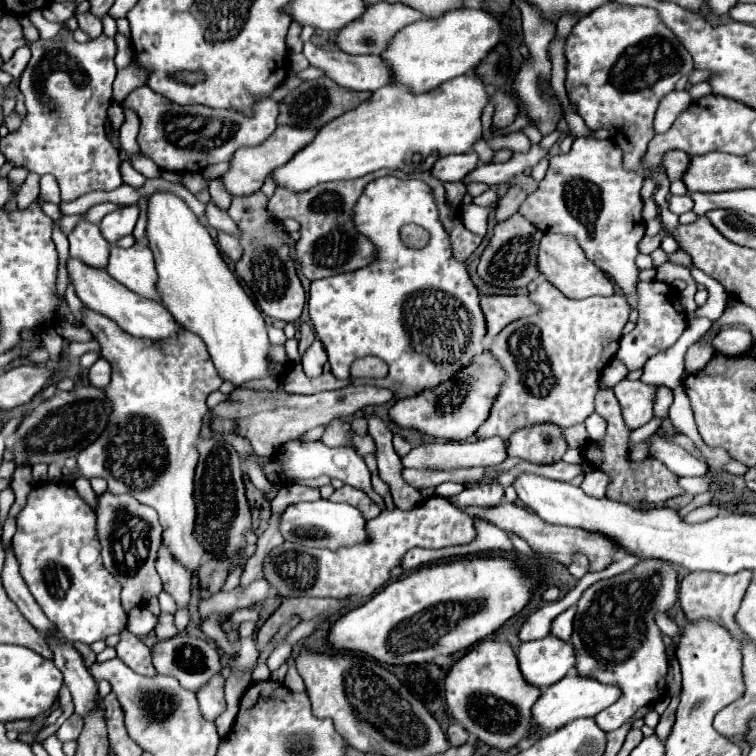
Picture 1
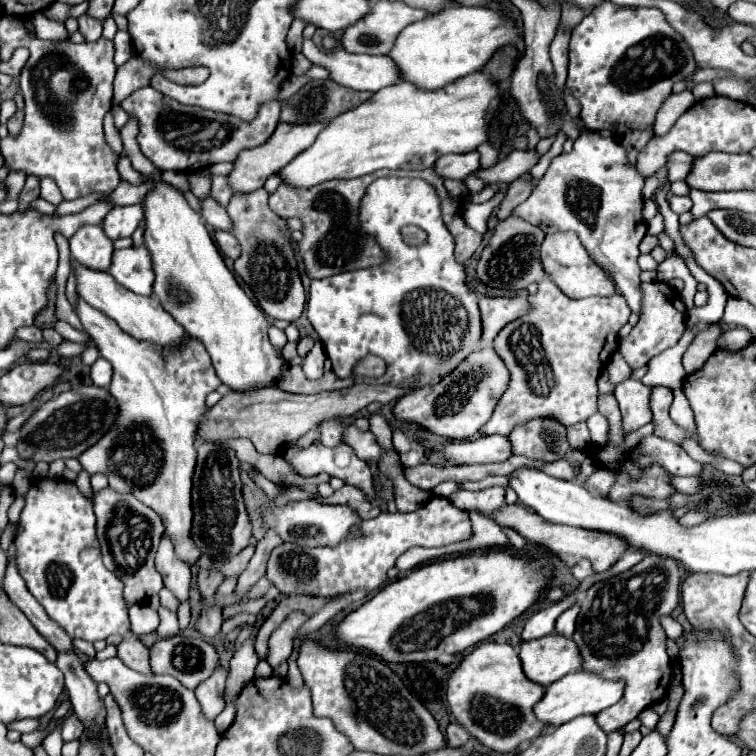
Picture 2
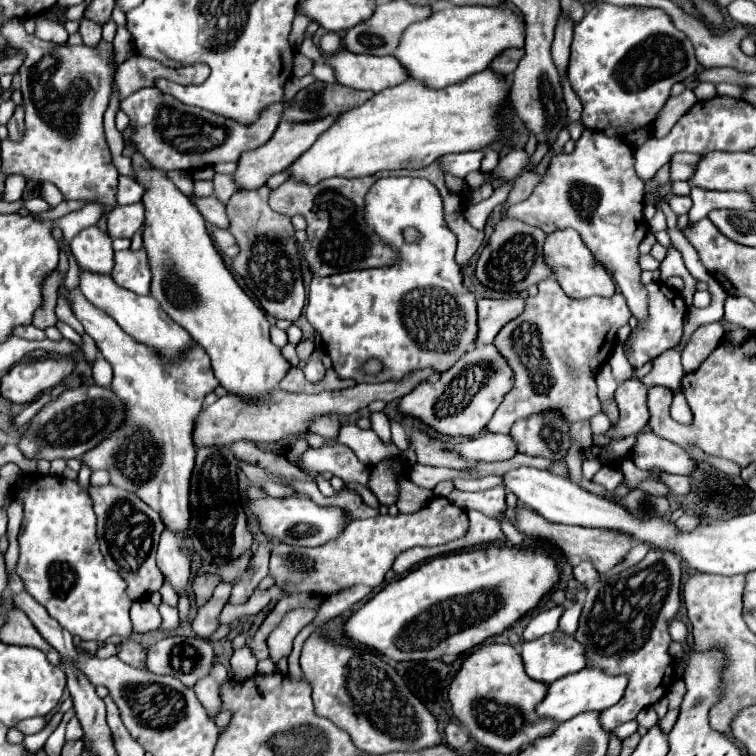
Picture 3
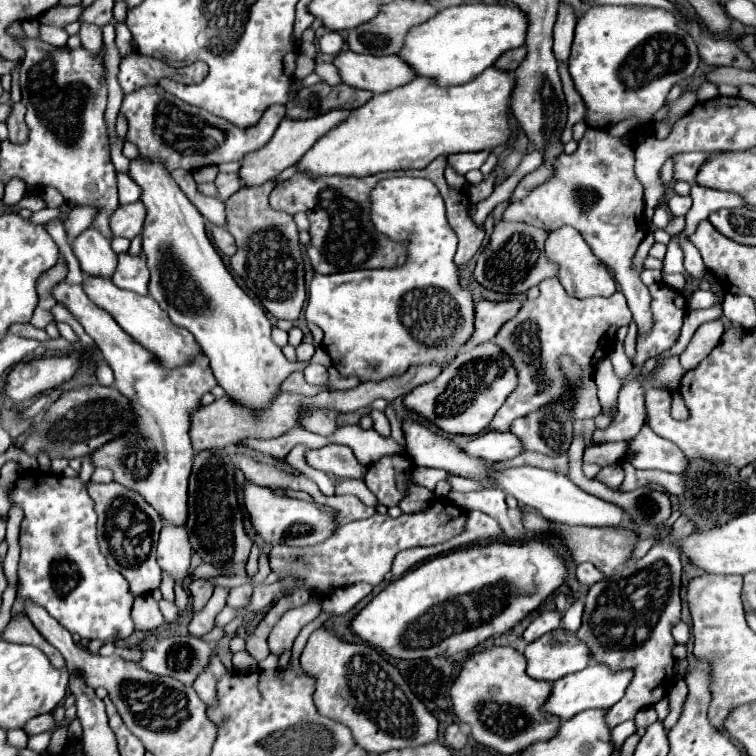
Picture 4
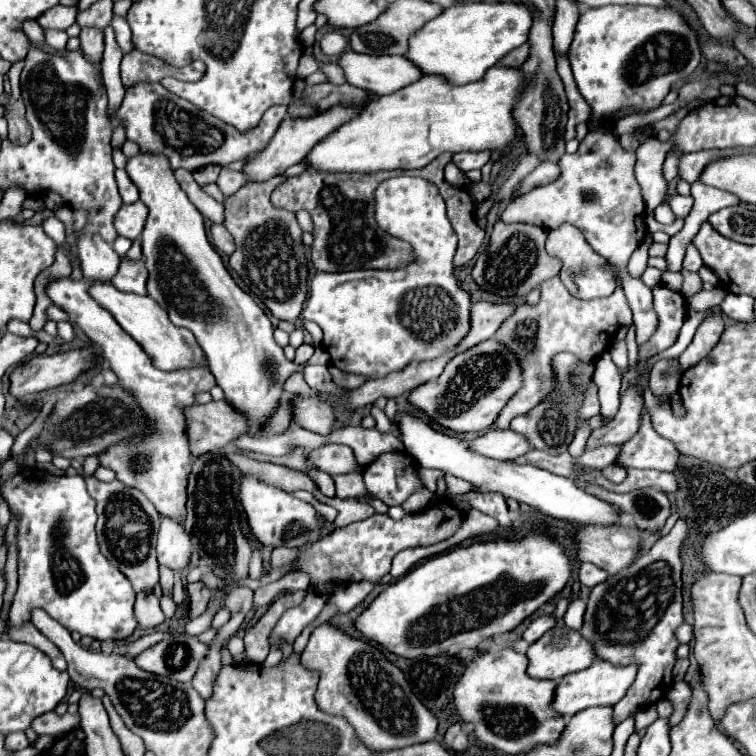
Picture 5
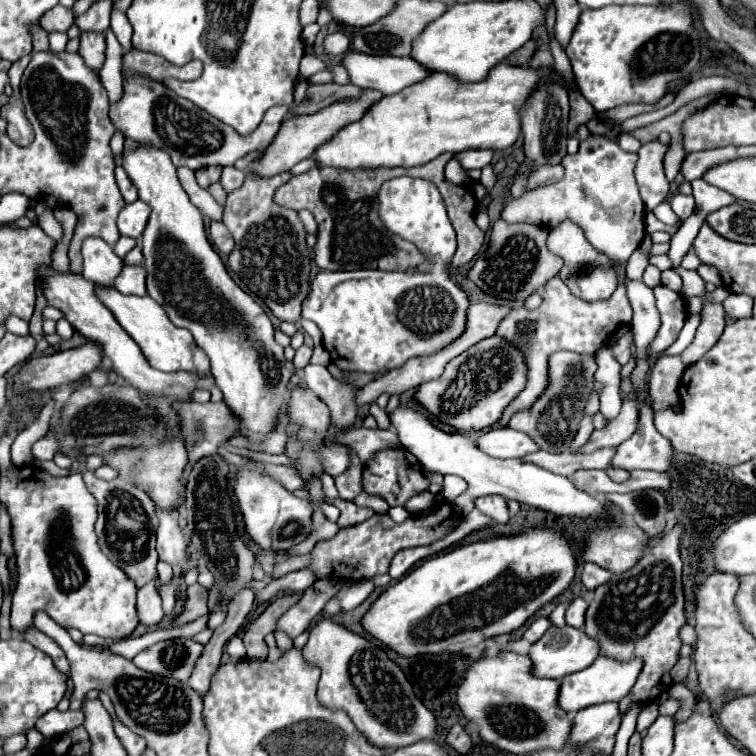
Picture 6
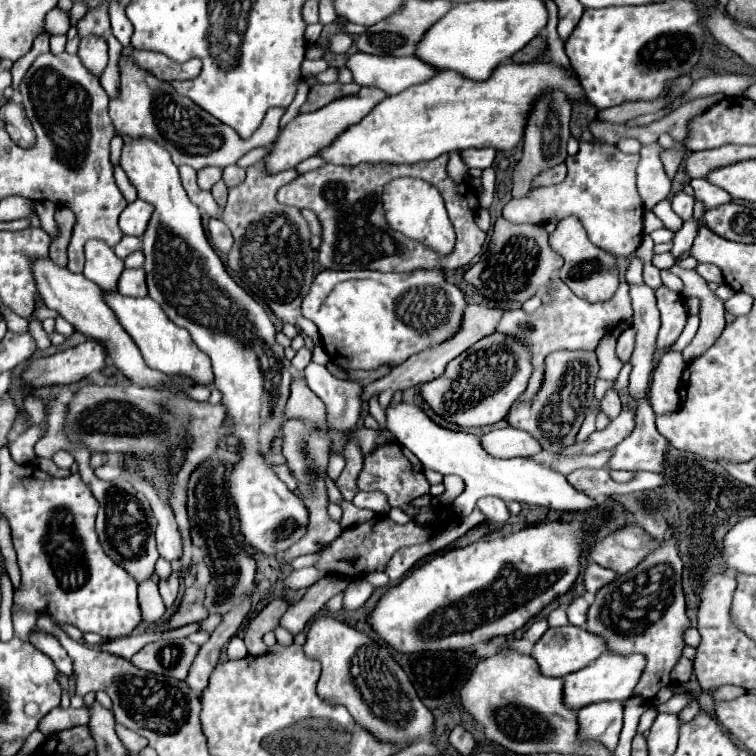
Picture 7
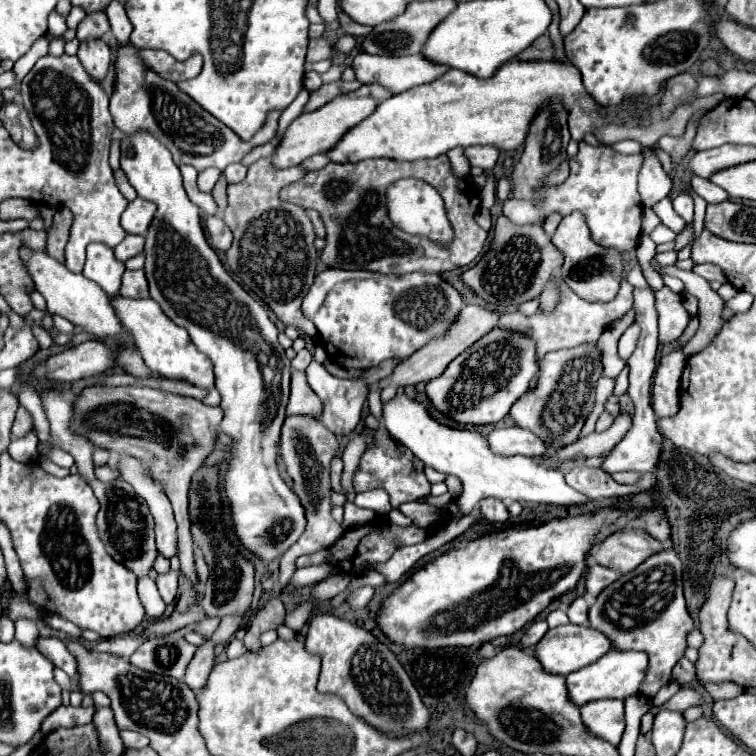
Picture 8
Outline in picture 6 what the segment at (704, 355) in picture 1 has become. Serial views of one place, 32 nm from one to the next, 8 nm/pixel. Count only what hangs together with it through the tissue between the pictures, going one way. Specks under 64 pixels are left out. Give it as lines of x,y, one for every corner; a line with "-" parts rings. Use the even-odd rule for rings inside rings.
706,304
702,310
702,322
696,330
694,342
680,354
680,360
686,364
694,364
700,360
720,338
724,332
726,320
724,320
724,308
722,304

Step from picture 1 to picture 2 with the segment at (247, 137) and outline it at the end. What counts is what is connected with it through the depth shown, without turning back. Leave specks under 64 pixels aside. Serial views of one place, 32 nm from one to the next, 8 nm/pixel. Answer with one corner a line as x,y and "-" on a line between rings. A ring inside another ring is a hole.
150,86
132,92
132,96
128,96
120,106
128,114
138,118
140,132
136,140
142,154
152,160
158,170
176,172
196,172
216,162
232,162
240,150
264,144
276,130
280,116
280,102
276,100
260,106
252,122
244,122
236,116
228,116
222,112
208,112
200,106
178,104
176,100
170,100

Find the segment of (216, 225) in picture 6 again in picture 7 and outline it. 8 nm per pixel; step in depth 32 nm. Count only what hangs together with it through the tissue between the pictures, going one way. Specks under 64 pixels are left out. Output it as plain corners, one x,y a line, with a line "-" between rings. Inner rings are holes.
212,218
212,220
208,222
208,234
210,234
212,246
214,246
216,250
220,250
220,252
228,252
228,250
232,248
232,244
234,244
232,234
230,234
228,226
226,226
222,220
214,220
214,218

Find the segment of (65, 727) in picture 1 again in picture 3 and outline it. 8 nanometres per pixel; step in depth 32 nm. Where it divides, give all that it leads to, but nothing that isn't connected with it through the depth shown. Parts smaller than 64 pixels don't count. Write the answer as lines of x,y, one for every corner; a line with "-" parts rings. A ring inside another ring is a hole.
72,716
66,724
66,740
78,740
82,738
82,724
76,720
76,716

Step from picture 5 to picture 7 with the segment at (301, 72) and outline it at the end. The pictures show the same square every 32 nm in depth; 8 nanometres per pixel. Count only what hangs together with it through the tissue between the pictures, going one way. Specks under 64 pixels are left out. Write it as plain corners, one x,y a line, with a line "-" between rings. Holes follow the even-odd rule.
304,58
302,62
302,78
308,78
310,74
318,74
318,72
324,72
328,68
328,62
326,60
308,60

